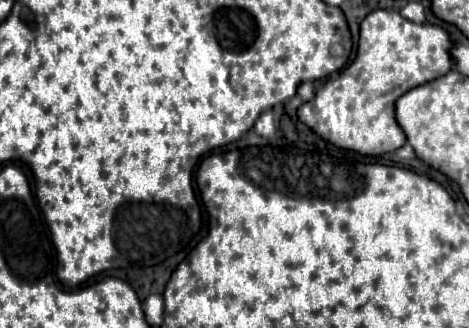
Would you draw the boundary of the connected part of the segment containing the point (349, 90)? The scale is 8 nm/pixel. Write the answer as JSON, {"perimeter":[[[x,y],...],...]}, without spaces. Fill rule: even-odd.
{"perimeter":[[[392,9],[372,11],[360,25],[356,59],[338,77],[328,79],[316,91],[316,97],[298,109],[298,119],[322,139],[360,155],[396,151],[406,143],[394,113],[398,97],[446,75],[452,69],[452,47],[450,35],[440,26],[412,23]]]}

